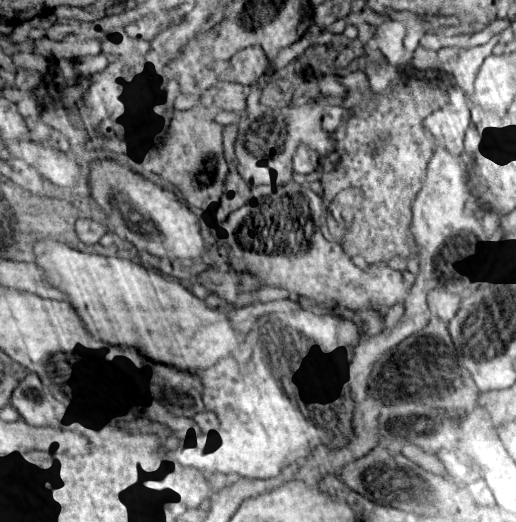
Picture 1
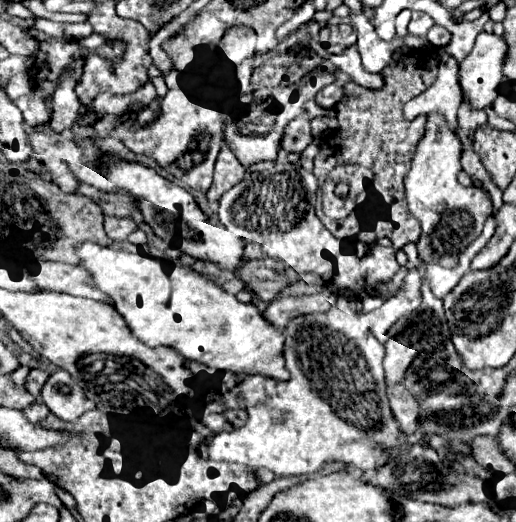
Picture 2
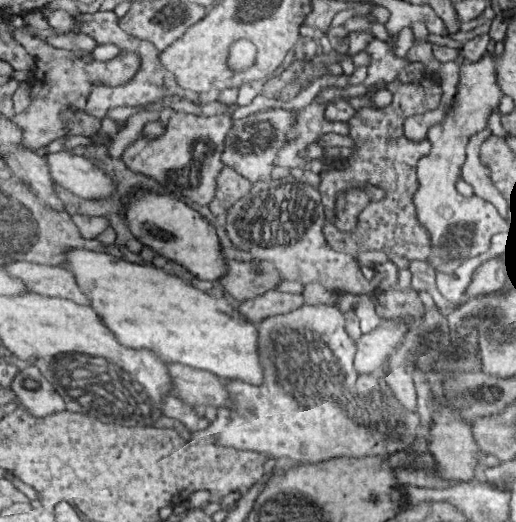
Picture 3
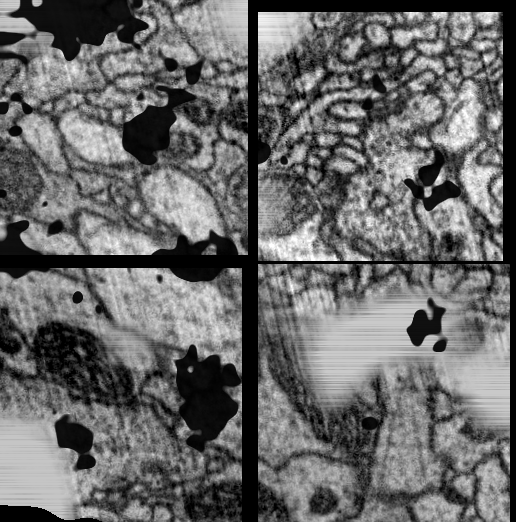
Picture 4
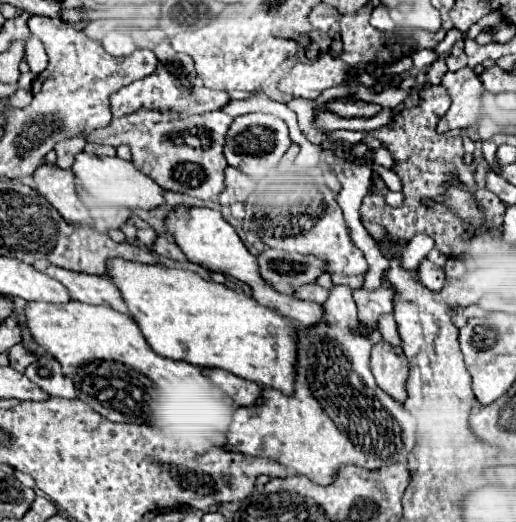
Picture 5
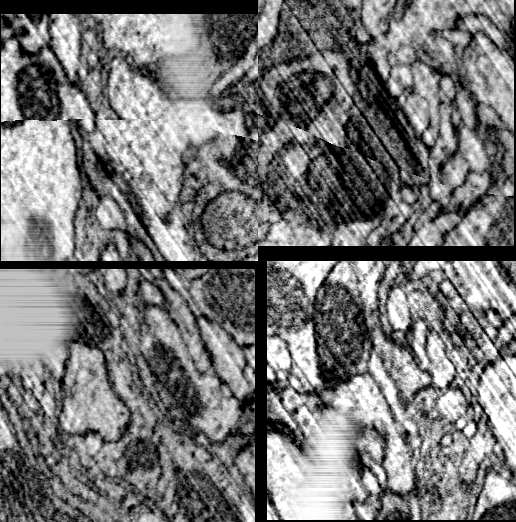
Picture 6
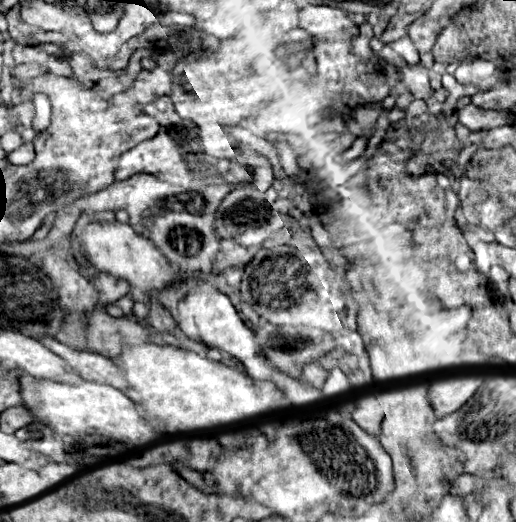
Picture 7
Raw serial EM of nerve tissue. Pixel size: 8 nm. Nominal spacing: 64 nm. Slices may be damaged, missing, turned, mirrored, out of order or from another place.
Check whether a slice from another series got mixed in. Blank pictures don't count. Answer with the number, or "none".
6

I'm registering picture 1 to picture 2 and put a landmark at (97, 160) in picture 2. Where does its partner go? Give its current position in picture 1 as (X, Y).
(104, 181)

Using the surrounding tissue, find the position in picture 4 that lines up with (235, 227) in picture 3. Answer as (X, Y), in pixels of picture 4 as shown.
(233, 197)

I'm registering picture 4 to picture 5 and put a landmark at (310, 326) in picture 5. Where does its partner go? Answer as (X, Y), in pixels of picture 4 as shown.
(288, 316)

